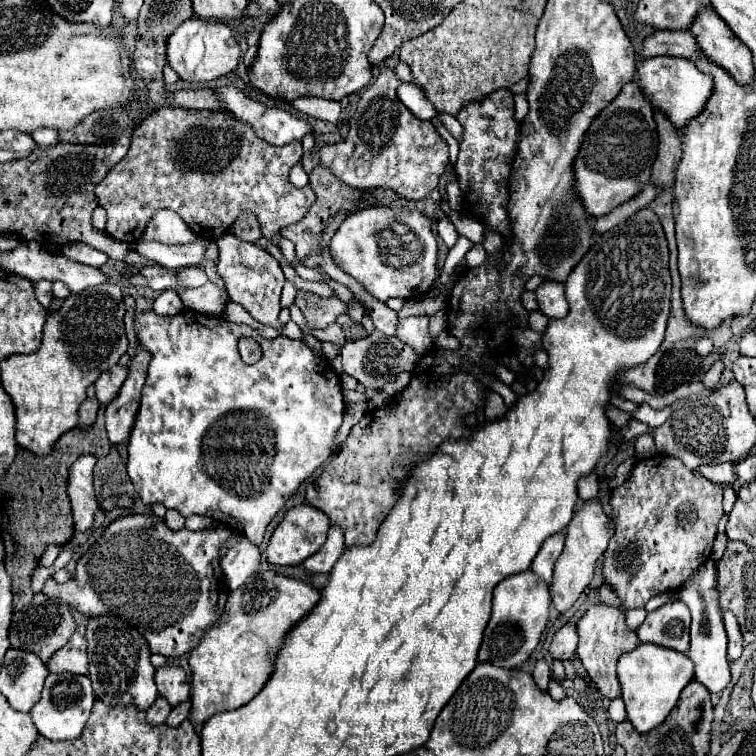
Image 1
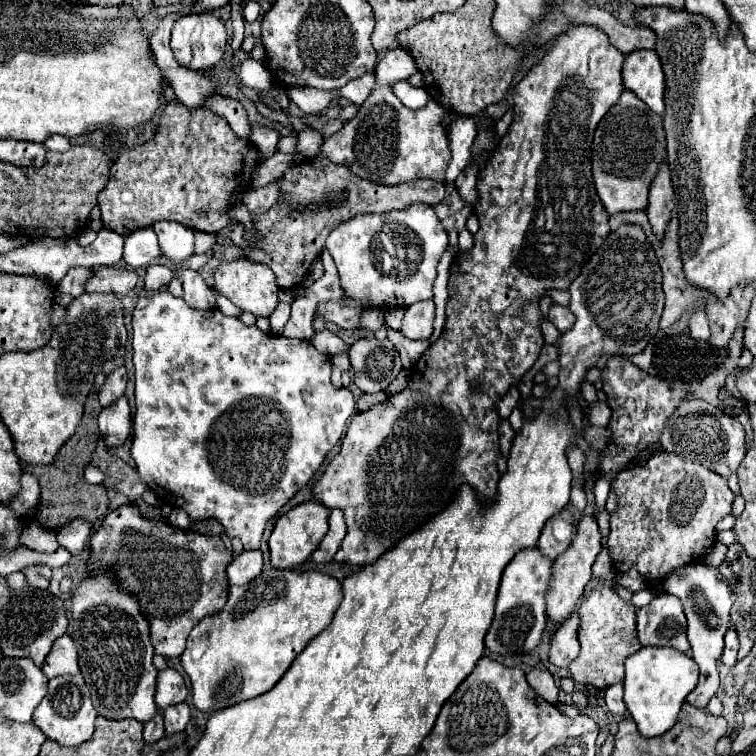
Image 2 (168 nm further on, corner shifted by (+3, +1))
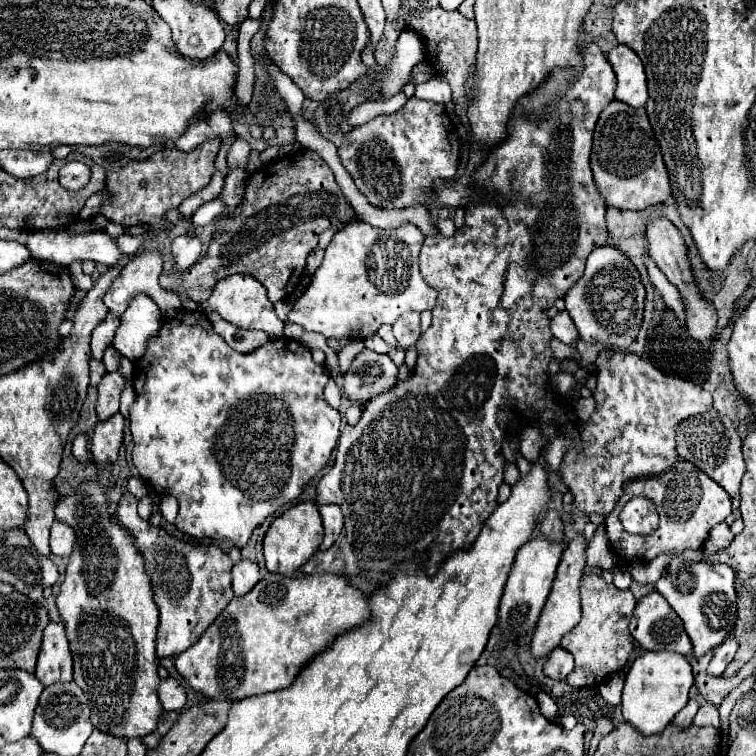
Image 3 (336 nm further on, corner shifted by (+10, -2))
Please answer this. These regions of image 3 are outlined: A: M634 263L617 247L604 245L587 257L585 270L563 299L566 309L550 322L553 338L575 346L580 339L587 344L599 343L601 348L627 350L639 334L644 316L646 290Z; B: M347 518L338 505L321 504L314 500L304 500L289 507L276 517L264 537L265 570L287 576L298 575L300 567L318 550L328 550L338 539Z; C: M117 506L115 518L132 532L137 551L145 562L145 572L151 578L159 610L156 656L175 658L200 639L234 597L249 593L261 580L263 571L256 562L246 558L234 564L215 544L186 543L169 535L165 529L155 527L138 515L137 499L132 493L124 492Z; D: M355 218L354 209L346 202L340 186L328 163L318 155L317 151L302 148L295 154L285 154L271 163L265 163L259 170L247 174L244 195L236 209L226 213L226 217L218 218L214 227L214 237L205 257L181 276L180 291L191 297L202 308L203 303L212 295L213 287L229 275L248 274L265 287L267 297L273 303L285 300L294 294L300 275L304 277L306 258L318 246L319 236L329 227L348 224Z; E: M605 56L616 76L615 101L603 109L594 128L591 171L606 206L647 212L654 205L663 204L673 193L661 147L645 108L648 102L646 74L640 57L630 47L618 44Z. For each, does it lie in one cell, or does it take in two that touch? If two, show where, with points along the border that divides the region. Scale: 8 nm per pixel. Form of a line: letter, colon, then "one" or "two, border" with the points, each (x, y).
A: two, border (565, 309), (573, 324), (580, 338)
B: two, border (319, 503), (318, 511), (323, 534), (319, 549)
C: two, border (234, 564), (231, 568), (230, 581), (235, 596)
D: one
E: two, border (615, 100), (622, 100), (629, 106), (644, 107)

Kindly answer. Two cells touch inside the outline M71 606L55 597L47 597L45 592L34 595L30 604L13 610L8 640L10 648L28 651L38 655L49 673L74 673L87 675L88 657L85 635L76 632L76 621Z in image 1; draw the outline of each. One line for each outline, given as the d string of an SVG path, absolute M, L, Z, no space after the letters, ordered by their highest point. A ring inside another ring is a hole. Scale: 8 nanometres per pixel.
M45 592L35 594L30 604L23 606L22 609L13 610L8 631L10 648L34 653L42 662L48 663L50 657L66 645L76 632L77 624L71 609L67 602L47 597Z
M74 632L68 643L50 657L45 663L49 673L88 673L87 641L85 635Z

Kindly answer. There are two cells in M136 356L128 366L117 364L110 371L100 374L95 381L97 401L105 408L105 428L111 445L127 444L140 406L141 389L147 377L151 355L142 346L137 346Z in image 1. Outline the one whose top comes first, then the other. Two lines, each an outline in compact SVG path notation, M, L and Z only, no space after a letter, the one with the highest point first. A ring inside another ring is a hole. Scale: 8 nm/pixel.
M137 346L136 356L130 360L128 378L118 396L105 406L105 428L111 445L127 444L140 406L141 389L147 377L151 355Z
M117 364L110 371L100 374L95 381L95 394L97 401L105 407L118 396L118 392L126 378L128 378L129 369L126 366Z

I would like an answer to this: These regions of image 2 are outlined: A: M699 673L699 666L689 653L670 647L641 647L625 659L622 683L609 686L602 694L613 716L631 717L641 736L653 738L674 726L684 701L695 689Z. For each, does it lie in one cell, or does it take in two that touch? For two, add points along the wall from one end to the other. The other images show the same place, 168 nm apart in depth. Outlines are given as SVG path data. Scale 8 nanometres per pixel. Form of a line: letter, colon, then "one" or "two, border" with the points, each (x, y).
A: two, border (622, 682), (623, 703), (628, 715)

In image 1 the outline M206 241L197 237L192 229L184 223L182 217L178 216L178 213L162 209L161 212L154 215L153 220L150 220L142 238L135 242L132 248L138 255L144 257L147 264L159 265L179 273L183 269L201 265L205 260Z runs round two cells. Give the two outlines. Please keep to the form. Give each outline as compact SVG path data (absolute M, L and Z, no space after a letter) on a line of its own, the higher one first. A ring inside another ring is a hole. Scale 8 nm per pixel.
M162 209L150 220L143 239L161 241L164 244L193 244L199 239L175 211Z
M141 238L132 248L144 257L147 264L159 265L179 273L183 269L201 265L205 260L206 241L199 238L193 244L164 244Z

